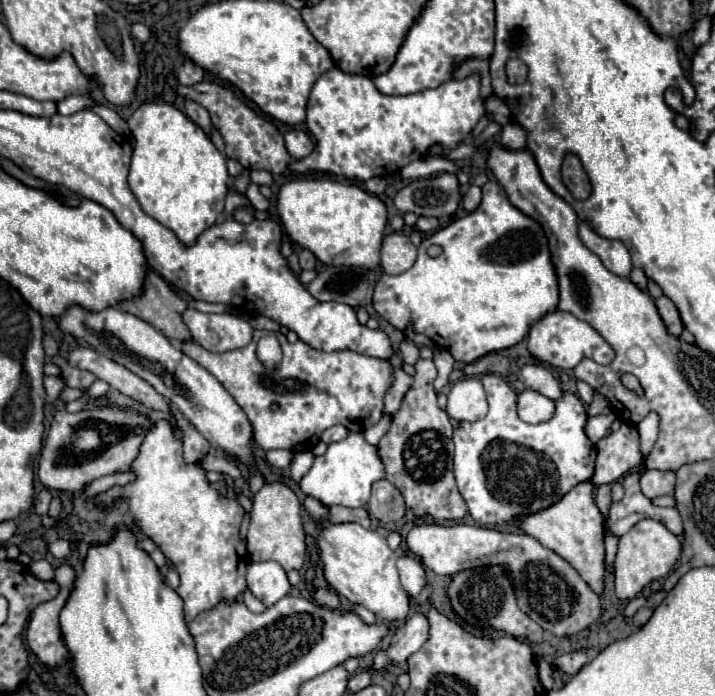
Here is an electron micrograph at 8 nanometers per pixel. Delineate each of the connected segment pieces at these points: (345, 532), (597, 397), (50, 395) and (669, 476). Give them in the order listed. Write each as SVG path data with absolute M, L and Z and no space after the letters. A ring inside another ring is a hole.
M341 523L341 525L329 525L321 529L319 535L319 549L323 559L323 573L327 583L345 599L349 599L353 605L363 605L369 611L373 611L379 619L385 621L405 621L411 609L411 597L401 589L401 579L397 573L397 557L395 551L387 545L385 537L379 535L373 529L365 529L359 523Z
M593 393L593 401L589 405L588 415L609 415L611 409L609 409L609 401L605 401L605 397L601 397L601 393Z
M45 375L43 383L45 391L47 391L47 405L51 405L59 397L59 393L63 391L65 381L61 377L47 377Z
M643 471L641 491L645 497L653 499L659 495L671 495L675 487L675 473L671 471Z

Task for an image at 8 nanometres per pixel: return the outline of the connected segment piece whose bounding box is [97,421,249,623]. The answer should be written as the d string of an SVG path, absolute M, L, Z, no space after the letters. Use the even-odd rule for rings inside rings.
M157 421L153 429L147 433L141 453L131 465L131 471L137 475L137 481L127 487L113 487L107 493L97 497L97 505L111 505L117 499L129 501L129 509L143 533L147 533L159 549L165 553L165 557L173 563L173 567L179 571L181 585L177 587L177 593L185 601L185 621L191 623L199 613L211 609L221 599L231 603L235 601L243 589L245 589L245 569L249 563L249 555L245 549L245 543L239 537L239 527L245 517L243 507L237 501L229 501L221 497L207 481L205 471L199 469L199 465L187 465L183 463L181 453L181 439L175 435L175 429L169 421Z

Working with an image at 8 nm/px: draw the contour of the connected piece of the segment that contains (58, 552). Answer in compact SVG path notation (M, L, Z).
M59 539L52 544L48 544L47 549L56 558L65 558L70 553L70 542L65 539Z

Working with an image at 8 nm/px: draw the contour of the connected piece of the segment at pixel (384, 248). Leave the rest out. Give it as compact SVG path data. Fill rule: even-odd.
M391 233L381 245L381 267L389 275L403 273L417 259L417 247L403 233Z

